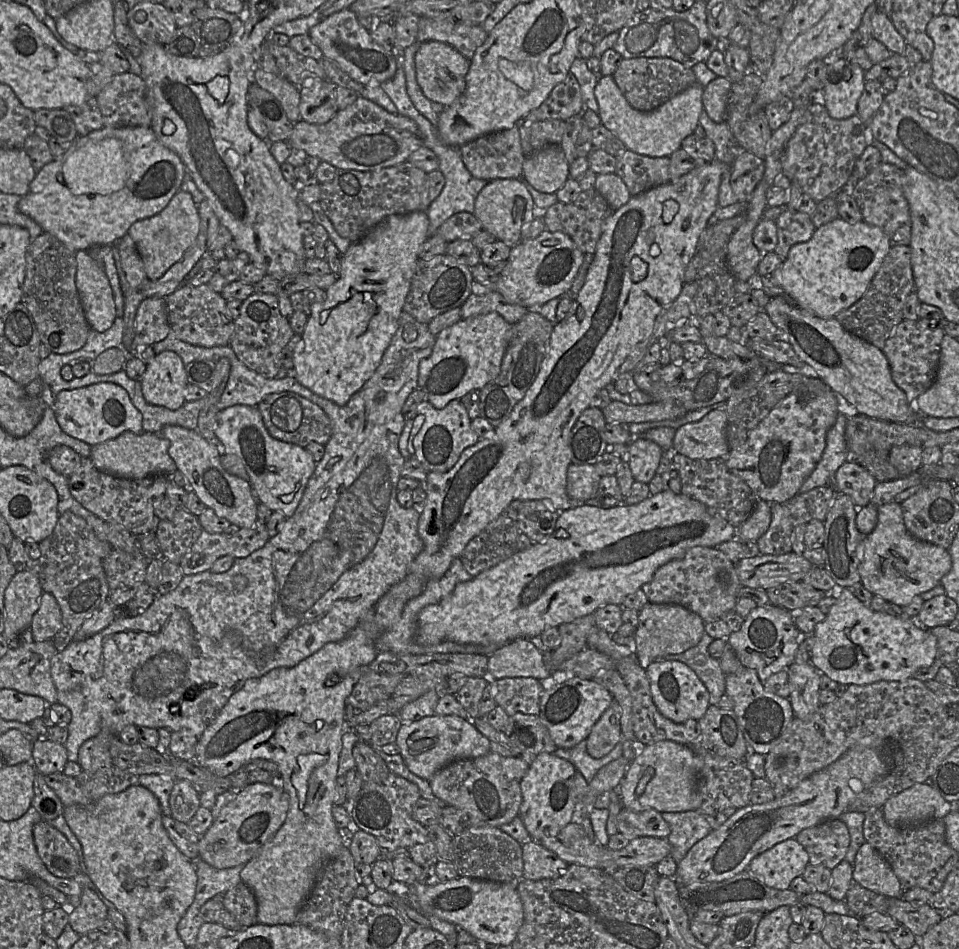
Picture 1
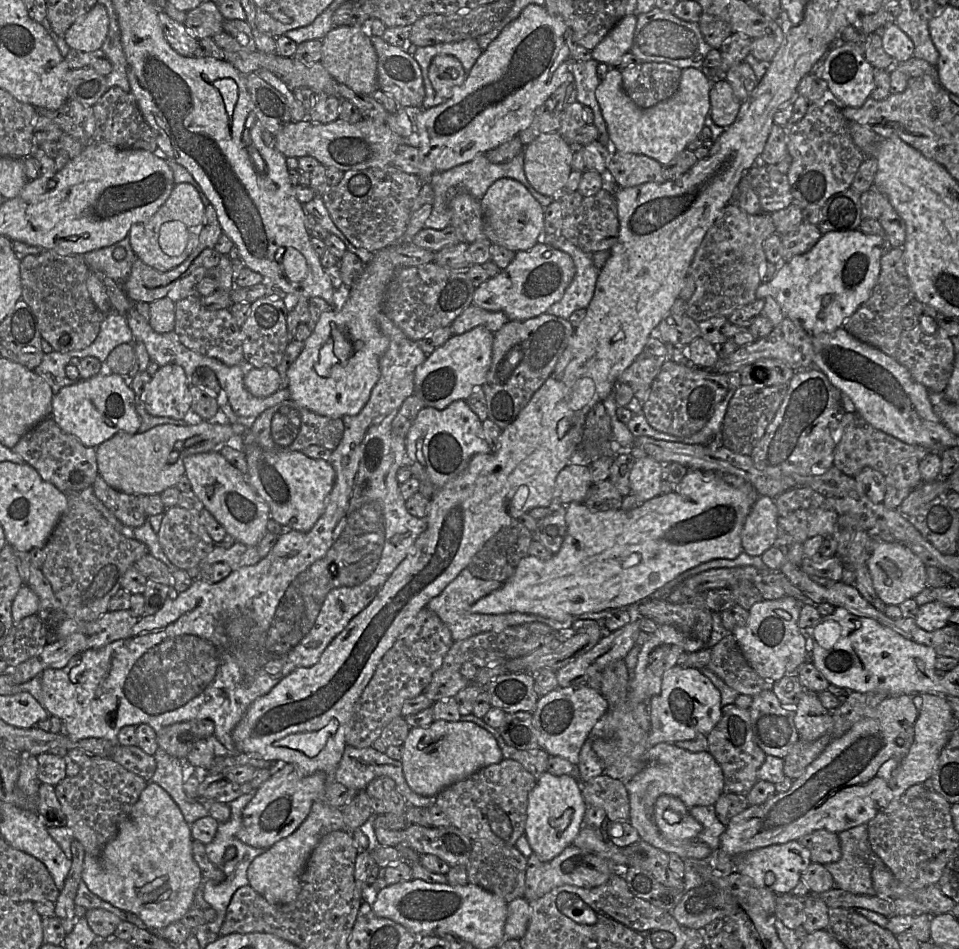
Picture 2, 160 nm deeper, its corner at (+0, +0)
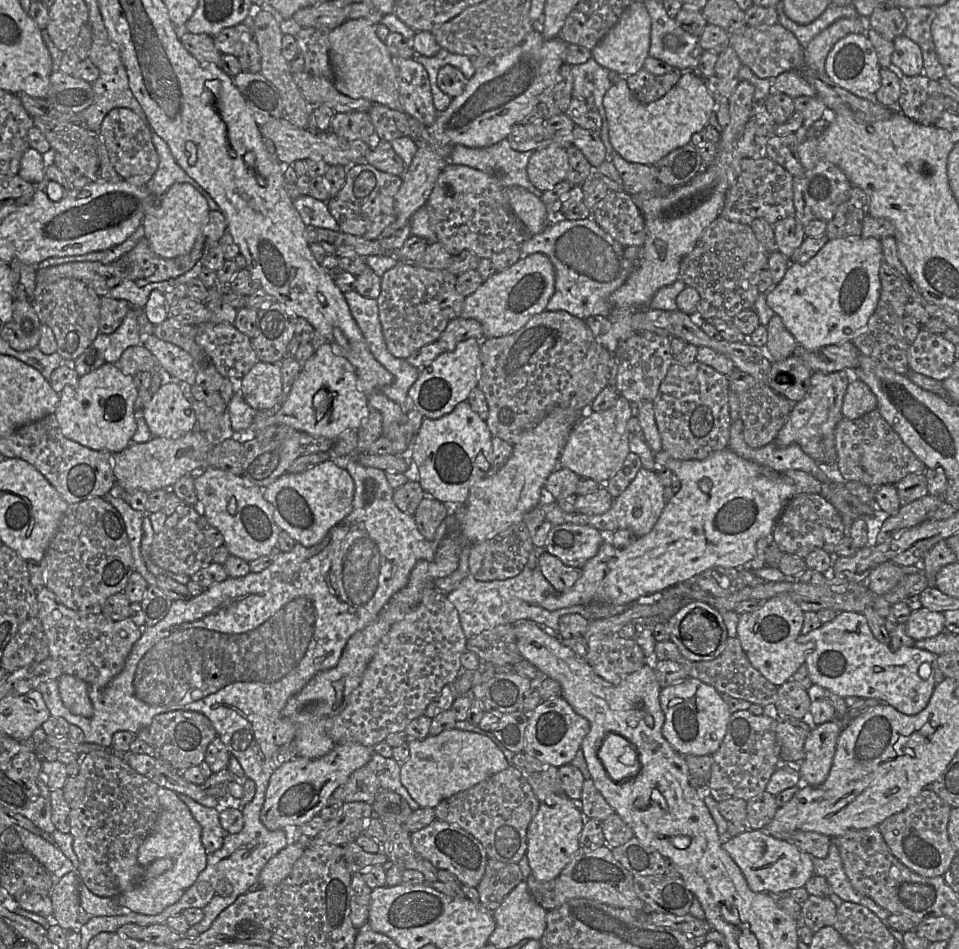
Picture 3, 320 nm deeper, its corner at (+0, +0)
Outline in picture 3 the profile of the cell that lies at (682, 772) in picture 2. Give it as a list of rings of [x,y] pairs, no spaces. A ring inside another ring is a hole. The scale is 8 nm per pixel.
[[[764,829],[747,831],[725,838],[723,849],[742,871],[749,888],[754,892],[789,892],[805,886],[814,875],[812,856],[786,840],[777,839]]]

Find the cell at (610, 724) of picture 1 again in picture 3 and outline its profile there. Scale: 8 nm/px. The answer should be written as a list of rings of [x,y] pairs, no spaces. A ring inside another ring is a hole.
[[[618,633],[594,634],[588,639],[587,662],[595,673],[608,683],[617,685],[627,675],[641,669],[646,664],[643,650],[633,639],[620,637]]]

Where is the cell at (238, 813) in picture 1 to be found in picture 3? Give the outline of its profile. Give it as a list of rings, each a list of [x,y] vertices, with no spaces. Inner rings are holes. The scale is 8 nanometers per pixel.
[[[349,742],[337,744],[326,755],[315,759],[294,758],[272,773],[260,812],[260,820],[271,831],[286,826],[301,826],[318,815],[333,792],[345,784],[350,775],[366,765],[375,752],[370,746]]]

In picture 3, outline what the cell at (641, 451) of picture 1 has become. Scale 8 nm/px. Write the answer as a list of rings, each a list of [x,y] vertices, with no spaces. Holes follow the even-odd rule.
[[[642,467],[628,487],[617,498],[614,498],[611,508],[603,514],[566,513],[557,505],[557,501],[543,503],[540,508],[547,520],[553,525],[566,523],[586,525],[605,534],[612,534],[619,529],[628,529],[635,536],[640,537],[648,534],[653,529],[666,505],[663,495],[664,487],[656,471]]]

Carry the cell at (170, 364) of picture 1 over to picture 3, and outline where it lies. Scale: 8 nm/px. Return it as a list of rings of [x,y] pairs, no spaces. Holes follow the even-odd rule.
[[[179,382],[163,383],[146,405],[143,417],[153,437],[176,439],[197,429],[197,419]]]

